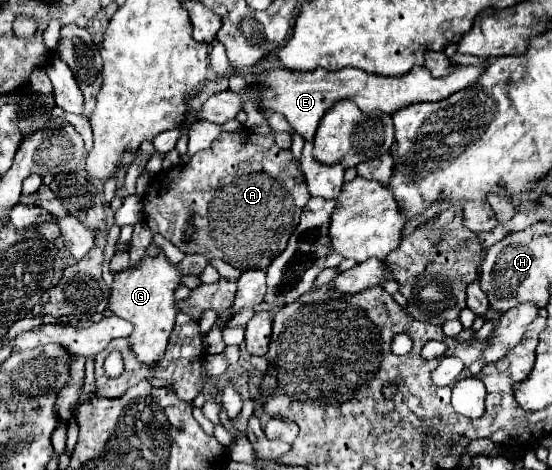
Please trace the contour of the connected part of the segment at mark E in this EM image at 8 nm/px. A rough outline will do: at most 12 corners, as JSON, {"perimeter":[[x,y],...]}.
{"perimeter":[[485,66],[445,78],[427,68],[399,78],[359,68],[253,76],[257,110],[281,114],[313,142],[339,100],[393,114],[439,102]]}

